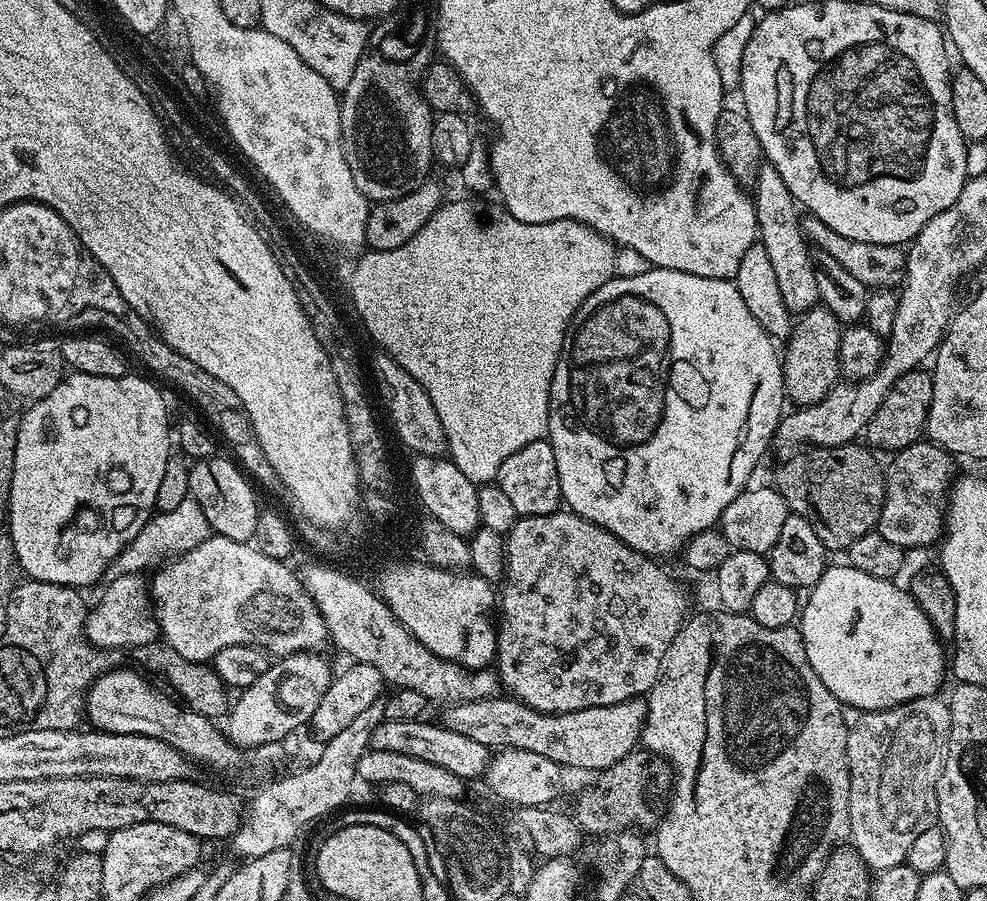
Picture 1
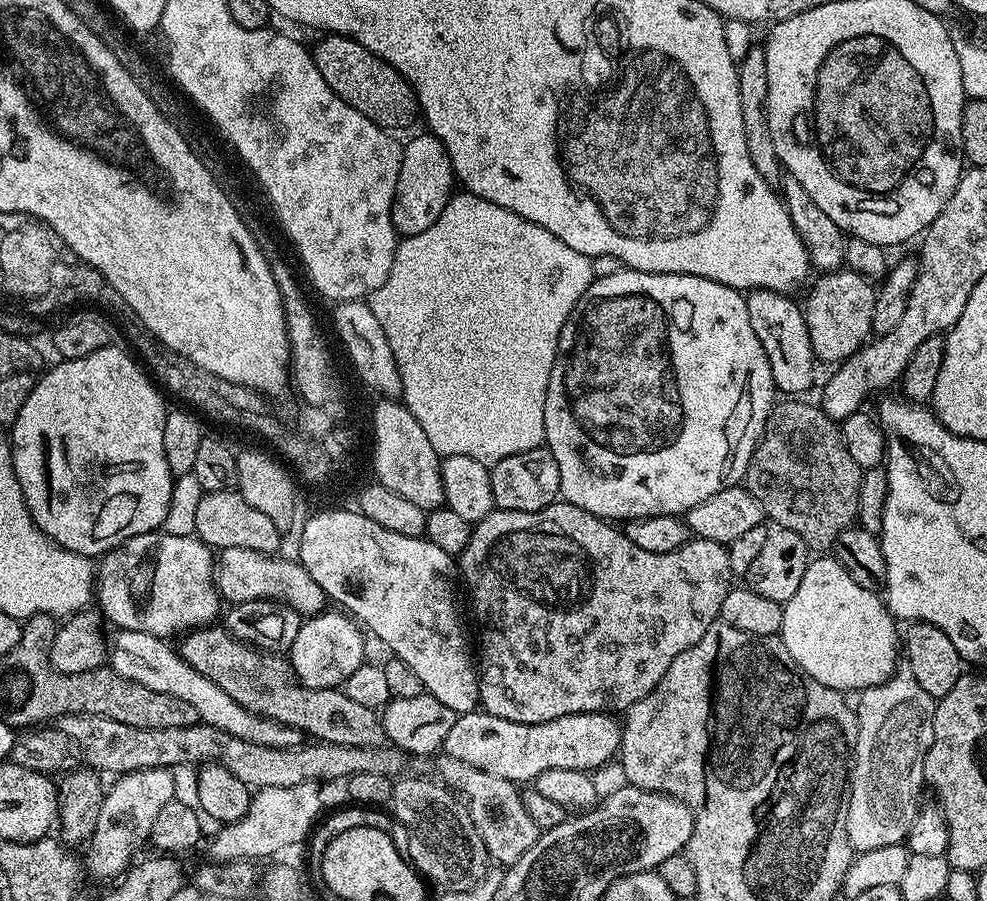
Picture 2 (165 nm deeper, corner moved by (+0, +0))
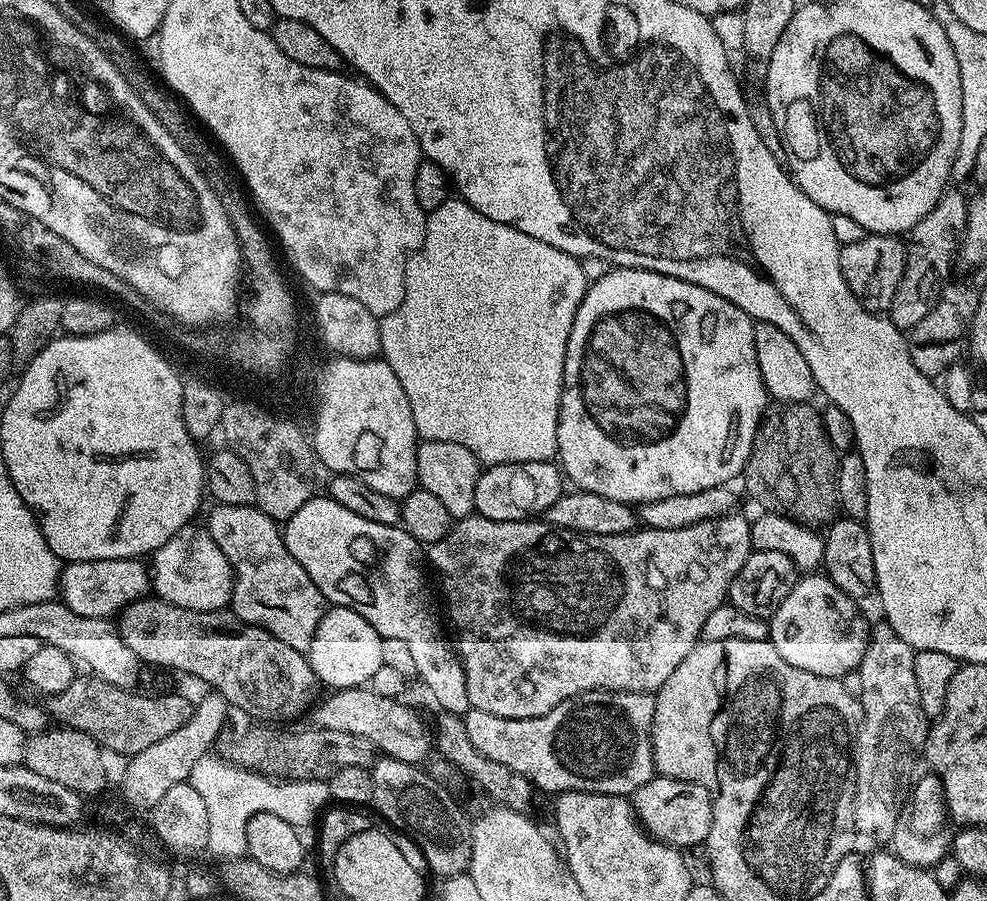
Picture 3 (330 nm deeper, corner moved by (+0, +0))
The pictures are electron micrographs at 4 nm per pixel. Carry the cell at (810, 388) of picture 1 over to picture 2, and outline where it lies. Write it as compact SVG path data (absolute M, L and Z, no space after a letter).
M851 270L828 272L815 278L816 285L809 290L808 297L802 300L806 326L810 330L810 342L821 365L839 366L869 343L873 335L872 311L877 289L871 279Z

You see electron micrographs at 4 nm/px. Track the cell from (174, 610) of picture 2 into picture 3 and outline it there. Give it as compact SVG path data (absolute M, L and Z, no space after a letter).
M133 558L130 560L74 560L63 565L60 574L60 583L58 585L58 596L59 599L64 603L64 605L70 610L74 610L74 614L82 614L86 618L112 618L119 613L120 609L124 608L125 605L129 604L134 600L141 599L146 592L146 568L144 568L139 559Z

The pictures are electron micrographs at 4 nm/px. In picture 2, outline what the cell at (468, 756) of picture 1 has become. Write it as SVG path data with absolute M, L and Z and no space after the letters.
M477 710L457 715L454 730L446 736L443 755L456 758L486 774L510 781L535 782L546 770L578 770L591 773L620 751L622 724L606 712L583 712L554 718L541 724L523 724Z

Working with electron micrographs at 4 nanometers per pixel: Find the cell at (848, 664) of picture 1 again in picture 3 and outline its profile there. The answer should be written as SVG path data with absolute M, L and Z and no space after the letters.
M827 574L801 575L770 617L772 645L798 670L810 670L810 674L819 676L847 677L847 672L859 669L870 631L863 618L856 616L856 608L857 601L838 590Z

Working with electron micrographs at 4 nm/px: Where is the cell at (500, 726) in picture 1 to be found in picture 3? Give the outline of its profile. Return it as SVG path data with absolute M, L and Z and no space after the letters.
M371 687L338 688L327 693L329 696L311 709L311 723L326 730L340 730L346 734L358 734L370 738L370 742L383 755L393 756L407 764L419 765L434 748L434 732L428 724L408 704L400 704L397 698L382 698L374 694Z

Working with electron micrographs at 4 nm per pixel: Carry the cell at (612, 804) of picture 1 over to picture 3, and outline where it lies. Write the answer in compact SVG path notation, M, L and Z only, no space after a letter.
M441 711L439 715L436 724L434 720L434 748L437 753L440 751L439 759L447 761L453 769L465 772L492 799L489 801L515 812L531 813L532 792L534 793L532 781L510 770L510 766L502 766L502 762L493 762L490 758L486 758L486 754L478 754L478 750L466 735L463 716L455 716L453 712L446 711Z

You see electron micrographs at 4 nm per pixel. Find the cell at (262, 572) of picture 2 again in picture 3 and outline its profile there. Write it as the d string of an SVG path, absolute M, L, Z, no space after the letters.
M186 526L170 537L157 552L151 553L150 588L159 599L186 610L219 612L232 603L232 567L207 527Z

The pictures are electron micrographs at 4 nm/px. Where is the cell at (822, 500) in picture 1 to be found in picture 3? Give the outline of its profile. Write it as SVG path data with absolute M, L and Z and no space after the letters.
M773 403L765 411L756 425L756 437L748 455L748 464L742 473L742 481L748 492L761 504L761 509L788 516L799 524L824 526L837 515L840 499L836 493L836 465L838 453L824 429L824 422L819 411L812 409L811 403L781 404Z

